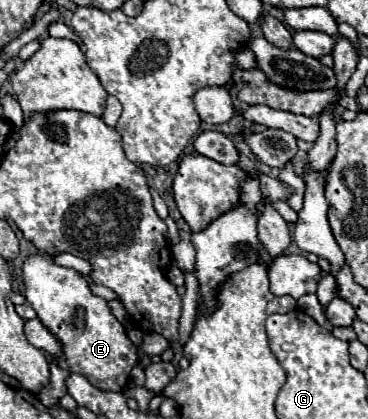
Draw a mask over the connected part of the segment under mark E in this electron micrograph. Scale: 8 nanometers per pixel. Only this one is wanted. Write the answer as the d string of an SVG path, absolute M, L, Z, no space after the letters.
M38 253L24 261L24 289L26 303L36 311L42 325L62 343L60 367L84 375L96 389L122 393L138 361L138 349L108 309L106 299L90 293L88 279L74 269L54 265L50 255Z

